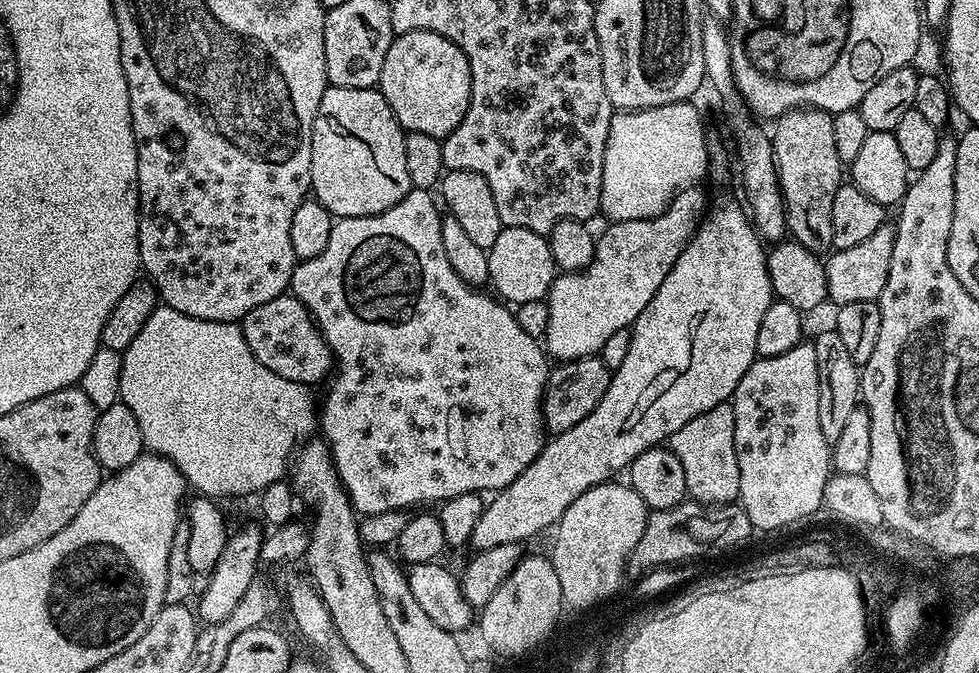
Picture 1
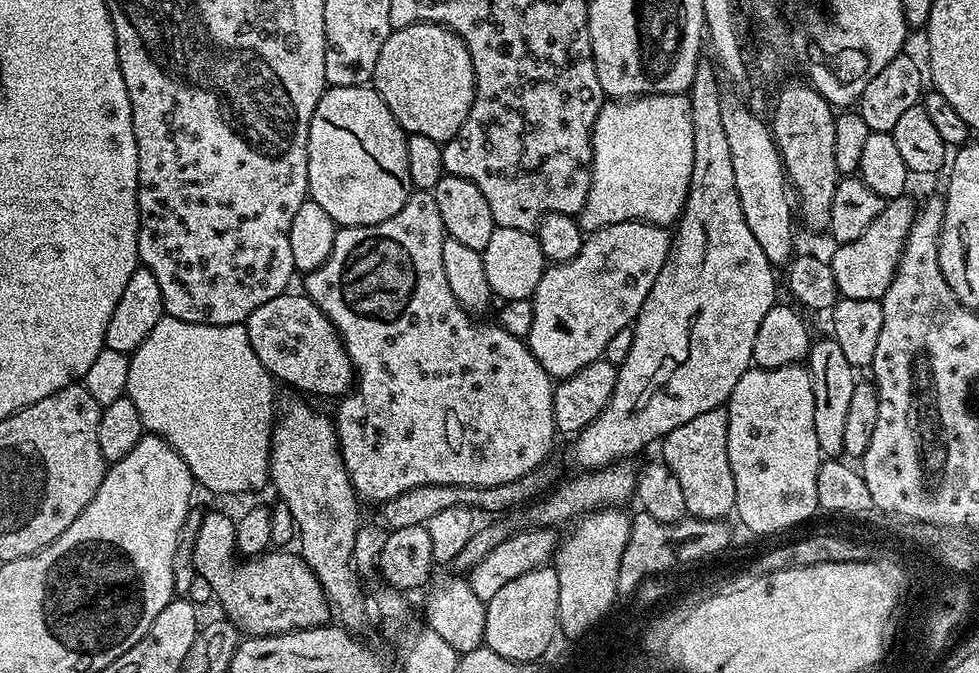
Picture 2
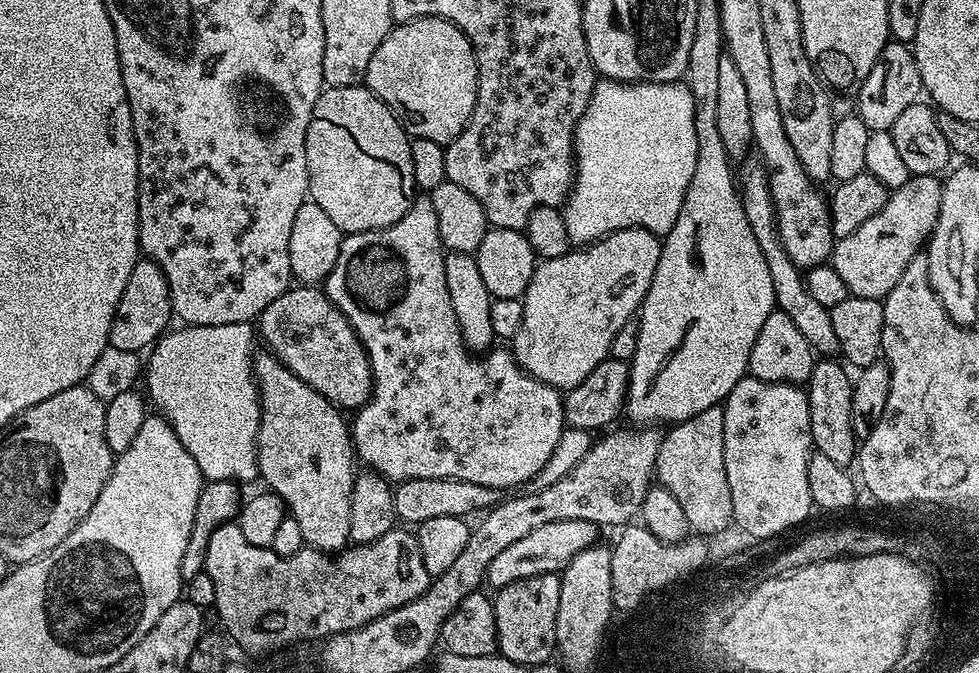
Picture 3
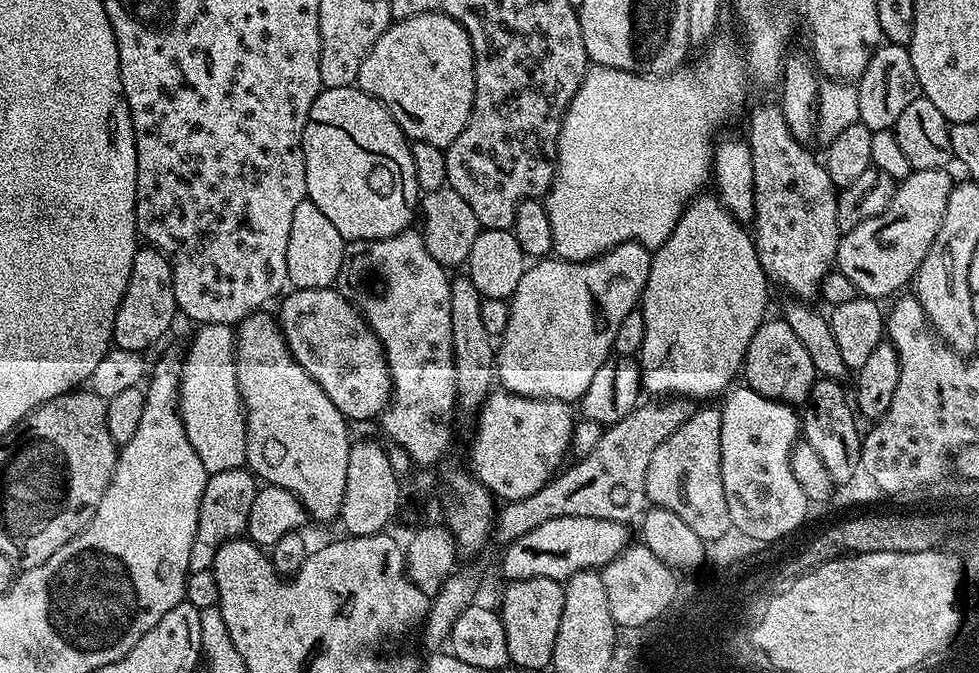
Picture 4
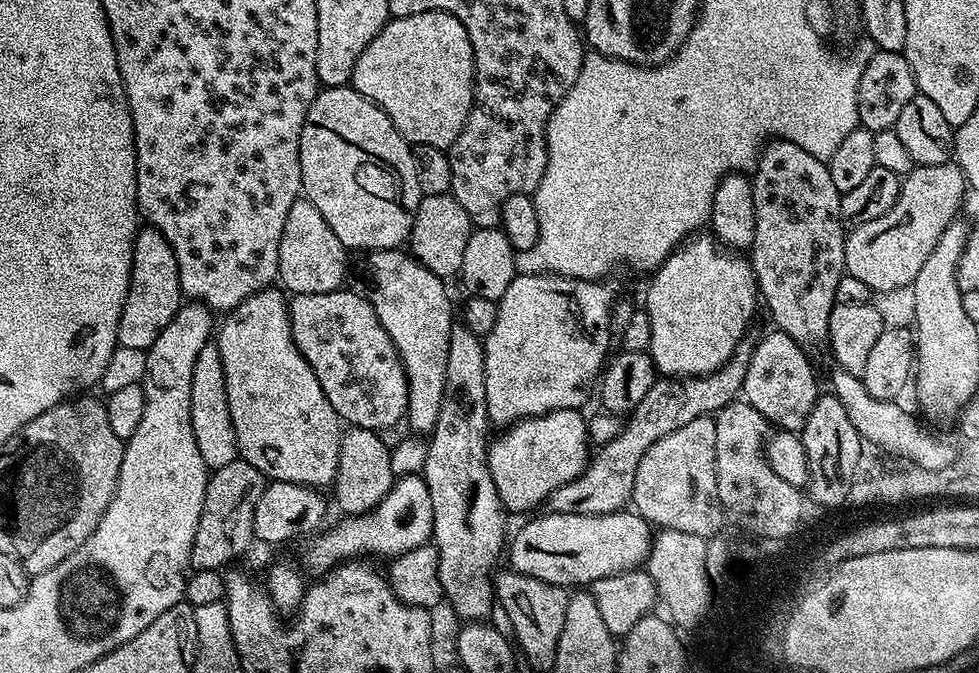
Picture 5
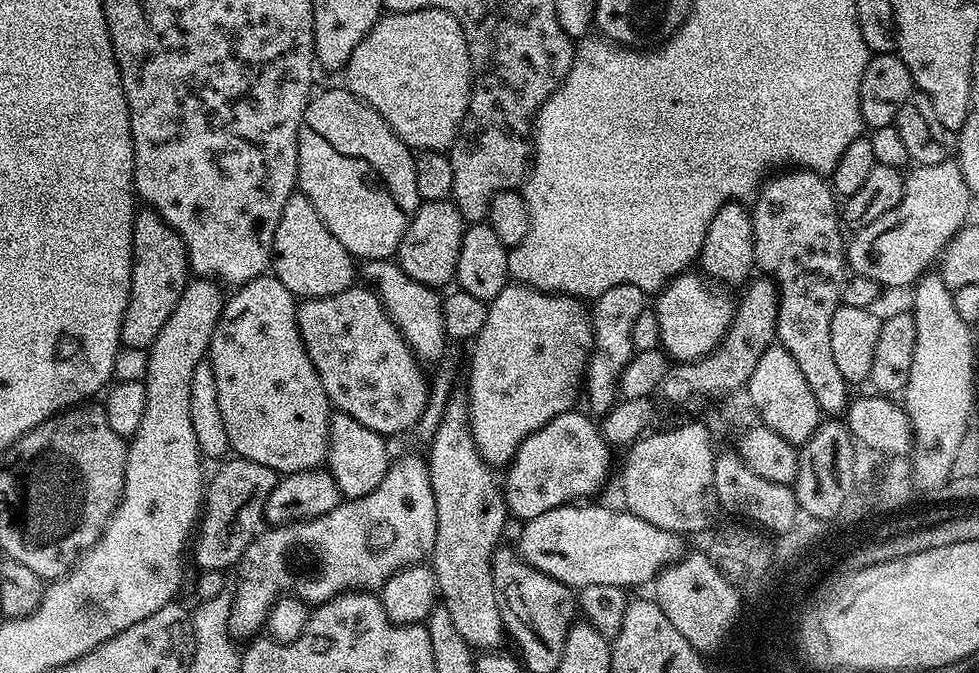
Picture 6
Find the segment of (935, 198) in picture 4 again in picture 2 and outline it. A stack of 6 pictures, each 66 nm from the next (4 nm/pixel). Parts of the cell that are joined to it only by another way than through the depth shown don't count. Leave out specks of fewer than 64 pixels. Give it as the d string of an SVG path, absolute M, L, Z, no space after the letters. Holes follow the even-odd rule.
M905 194L887 201L882 214L878 214L878 218L870 222L862 238L854 238L854 242L839 245L835 249L837 252L830 256L841 297L883 301L886 290L890 290L890 282L898 270L898 262L902 258L902 250L910 234L910 226L916 217L918 204L917 201L912 201L910 196Z

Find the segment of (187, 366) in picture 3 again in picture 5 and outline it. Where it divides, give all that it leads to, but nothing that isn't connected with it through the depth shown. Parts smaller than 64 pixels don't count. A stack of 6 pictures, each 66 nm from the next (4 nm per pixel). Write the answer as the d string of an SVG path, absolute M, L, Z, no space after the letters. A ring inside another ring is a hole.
M212 342L204 347L202 354L198 354L198 362L194 366L192 425L194 442L198 442L198 454L202 454L202 462L209 470L221 468L237 460L236 435L234 426L230 422L230 406L226 402L222 358L218 354L215 343Z

